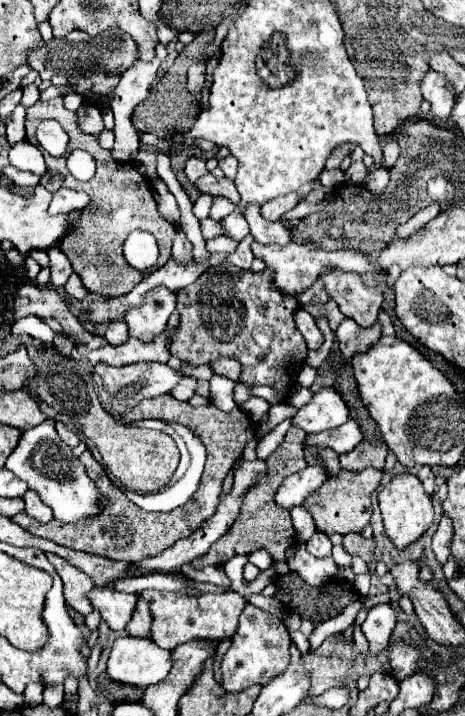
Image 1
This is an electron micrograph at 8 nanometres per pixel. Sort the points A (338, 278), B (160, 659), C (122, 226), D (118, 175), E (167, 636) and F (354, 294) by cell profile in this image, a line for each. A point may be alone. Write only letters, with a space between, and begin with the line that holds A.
A F
B
C D
E

